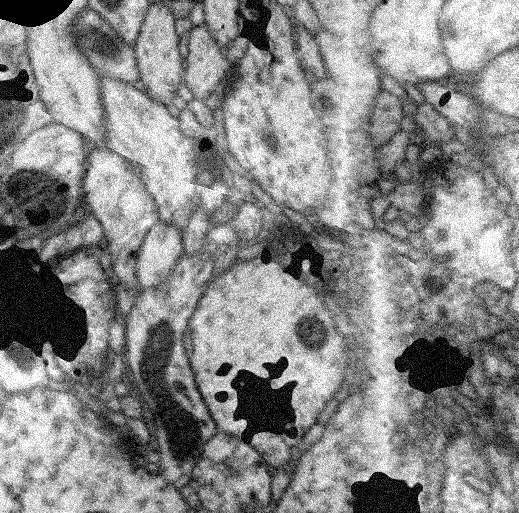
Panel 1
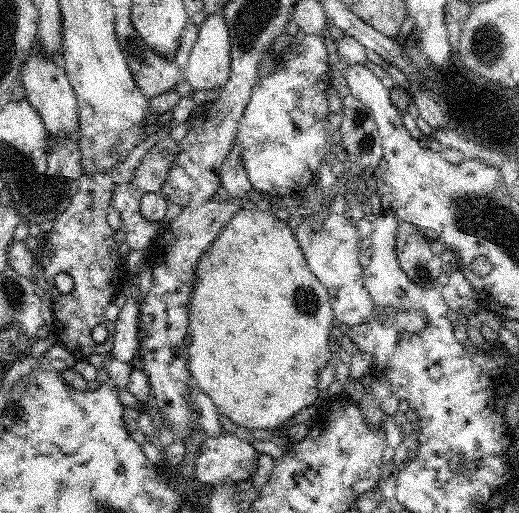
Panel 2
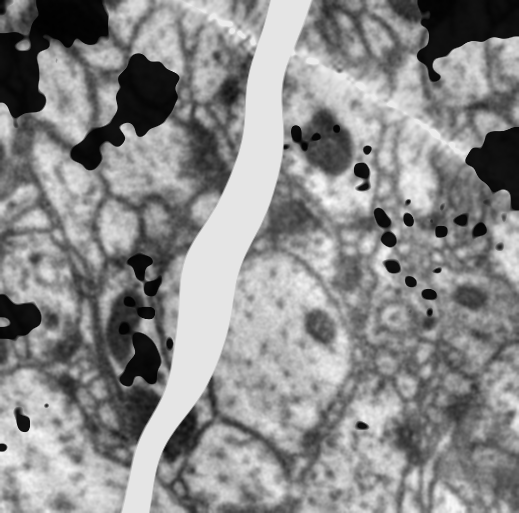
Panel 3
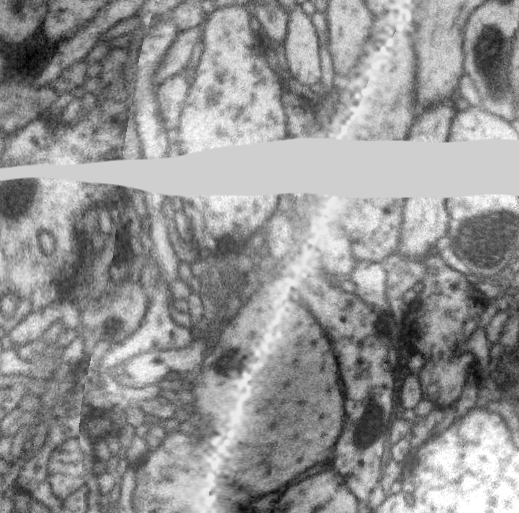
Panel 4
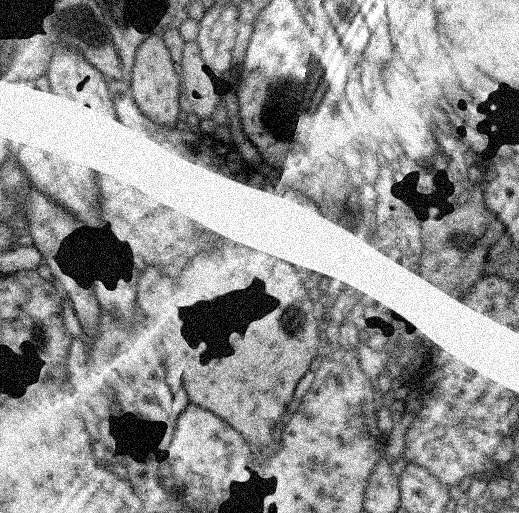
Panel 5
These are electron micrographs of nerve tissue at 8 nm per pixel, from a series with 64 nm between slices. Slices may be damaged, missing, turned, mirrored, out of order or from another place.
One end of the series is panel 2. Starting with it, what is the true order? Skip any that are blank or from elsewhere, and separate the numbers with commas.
2, 4, 1, 3, 5

